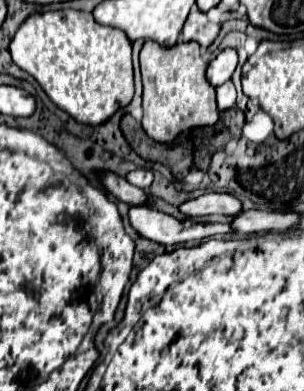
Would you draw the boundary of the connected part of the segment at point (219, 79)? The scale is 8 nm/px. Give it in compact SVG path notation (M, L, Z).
M223 49L207 67L207 81L213 87L223 85L231 79L233 71L237 67L237 51L235 49Z

